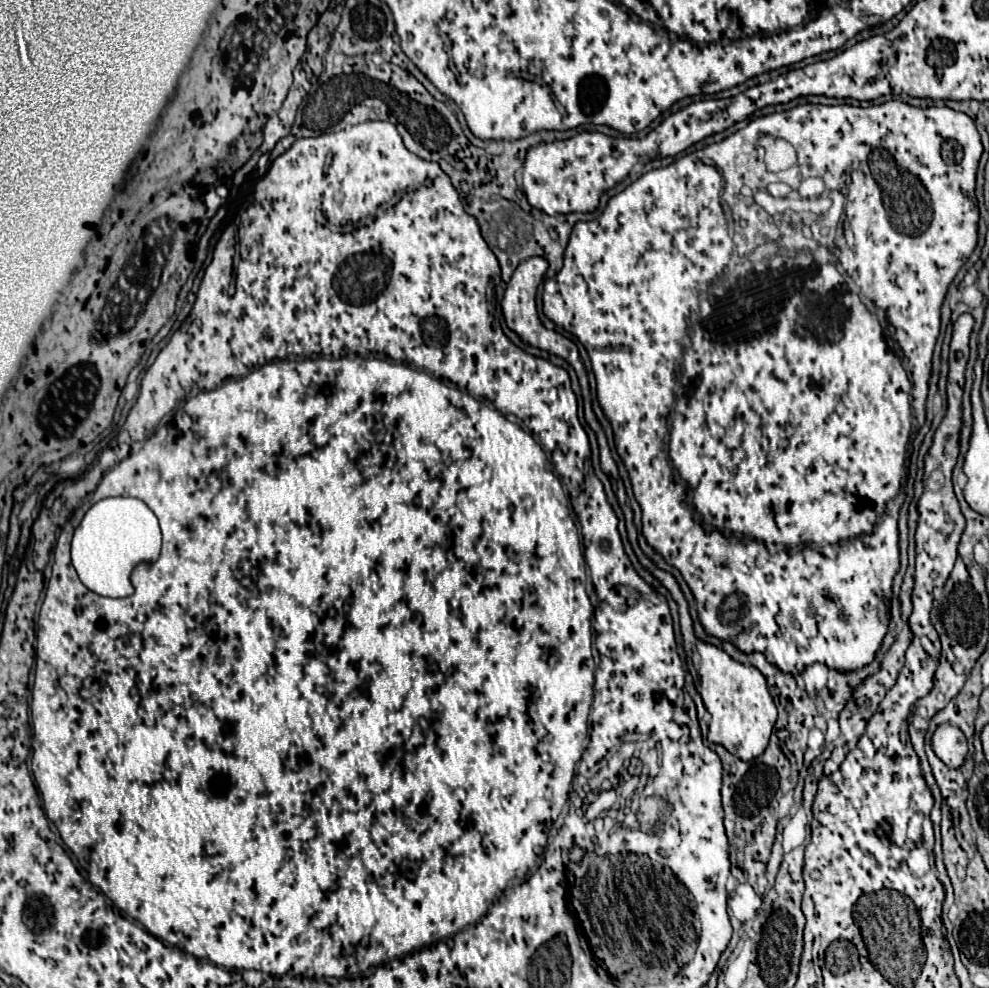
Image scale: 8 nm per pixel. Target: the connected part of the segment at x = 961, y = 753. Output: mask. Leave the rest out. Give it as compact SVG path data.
M941 725L933 733L933 751L947 767L959 769L967 757L967 739L961 729Z

